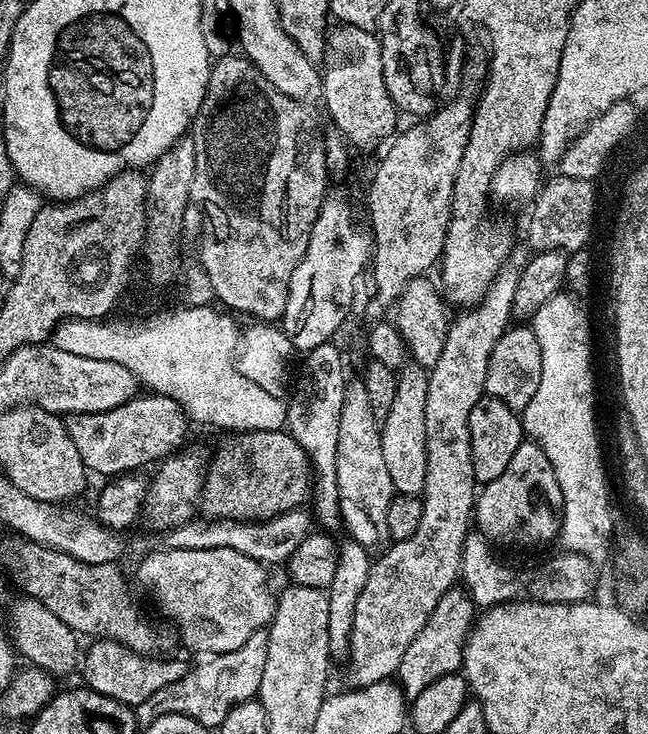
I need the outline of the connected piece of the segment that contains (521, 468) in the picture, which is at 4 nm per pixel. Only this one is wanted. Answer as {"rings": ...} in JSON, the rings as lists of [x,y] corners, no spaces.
{"rings":[[[525,442],[514,450],[510,466],[506,466],[494,482],[479,489],[474,505],[474,524],[480,535],[493,545],[517,544],[520,548],[528,548],[531,544],[548,544],[559,537],[563,507],[562,490],[558,478],[554,478],[550,458],[542,454],[537,444]]]}

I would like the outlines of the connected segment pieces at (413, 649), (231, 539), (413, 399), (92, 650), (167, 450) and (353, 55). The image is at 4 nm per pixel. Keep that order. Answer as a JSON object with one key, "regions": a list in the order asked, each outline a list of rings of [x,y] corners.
{"regions":[[[[453,586],[438,602],[438,606],[434,606],[434,614],[430,614],[430,618],[426,618],[426,626],[418,630],[418,638],[414,638],[414,642],[410,642],[406,649],[406,654],[402,654],[402,662],[396,671],[395,679],[405,697],[422,694],[422,690],[426,690],[430,682],[438,682],[438,678],[446,674],[461,671],[464,647],[468,641],[468,634],[472,631],[475,612],[472,597],[460,586]]],[[[307,511],[283,512],[269,520],[225,520],[223,518],[193,518],[187,524],[163,533],[162,544],[166,548],[178,550],[214,550],[229,548],[238,550],[238,554],[246,554],[246,558],[254,558],[260,564],[283,565],[298,550],[298,542],[306,538],[313,527],[314,520]]],[[[405,366],[399,369],[394,390],[394,403],[390,414],[379,425],[383,461],[393,482],[395,491],[401,496],[420,496],[426,482],[426,390],[428,372],[423,368]]],[[[96,638],[89,644],[92,645],[89,648],[87,645],[86,651],[82,656],[82,672],[84,668],[83,683],[98,694],[106,694],[106,698],[114,698],[118,702],[129,706],[137,706],[140,703],[144,703],[158,690],[166,690],[166,686],[174,686],[174,682],[178,682],[178,678],[185,676],[189,669],[189,665],[187,663],[183,664],[180,660],[155,660],[152,656],[143,656],[142,653],[135,652],[132,648],[127,648],[127,643],[119,640]]],[[[159,394],[137,395],[135,400],[126,402],[122,406],[114,406],[114,410],[105,412],[77,412],[67,417],[66,423],[70,438],[74,440],[82,462],[89,473],[104,476],[103,478],[115,478],[121,474],[132,474],[137,470],[144,470],[147,464],[155,465],[165,456],[173,455],[185,447],[184,439],[188,436],[190,421],[184,407],[174,398]]],[[[340,24],[329,31],[326,42],[331,55],[333,52],[336,56],[344,56],[337,64],[330,65],[328,69],[324,68],[322,72],[322,105],[324,104],[328,111],[329,118],[336,123],[333,124],[335,131],[339,132],[353,149],[372,148],[380,143],[383,145],[397,131],[398,109],[393,104],[386,90],[386,82],[382,78],[379,35],[376,32],[358,30],[358,26]]]]}

